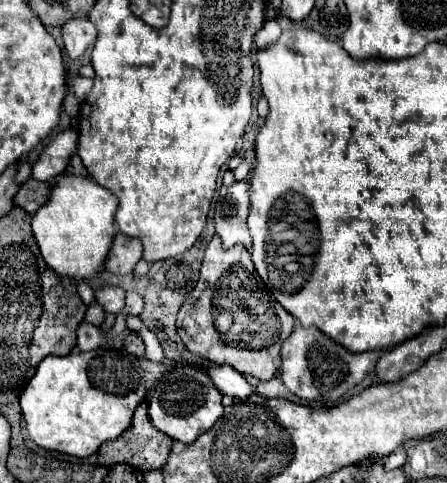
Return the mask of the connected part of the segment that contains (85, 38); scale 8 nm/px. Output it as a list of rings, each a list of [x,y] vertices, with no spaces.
[[[78,16],[62,26],[62,36],[68,56],[80,58],[84,50],[96,42],[96,26],[88,20],[88,16]]]

